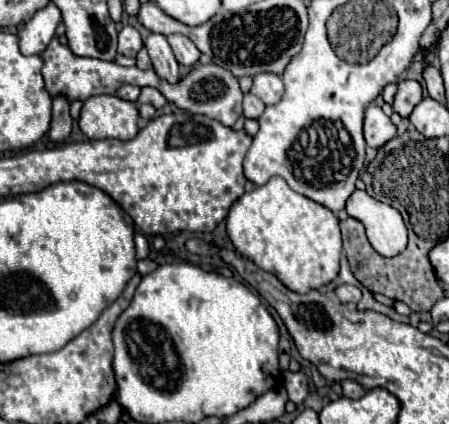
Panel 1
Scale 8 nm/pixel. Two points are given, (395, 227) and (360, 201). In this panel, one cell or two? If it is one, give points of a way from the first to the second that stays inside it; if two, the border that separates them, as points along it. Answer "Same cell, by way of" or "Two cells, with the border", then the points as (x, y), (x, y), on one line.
Same cell, by way of (378, 218)

